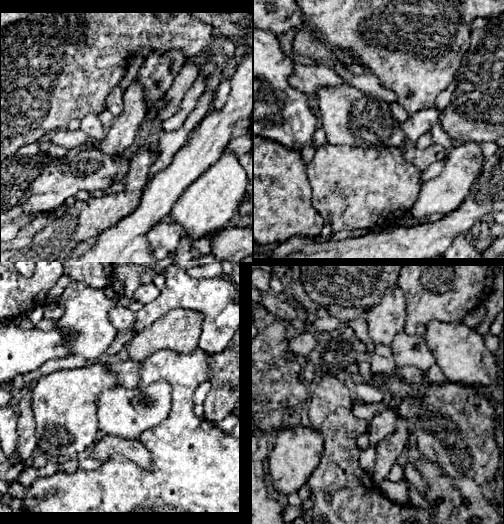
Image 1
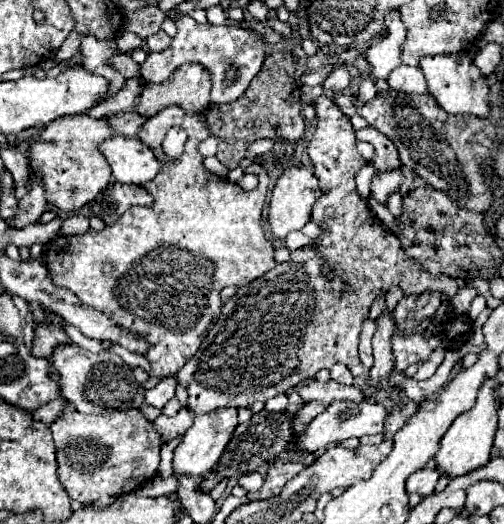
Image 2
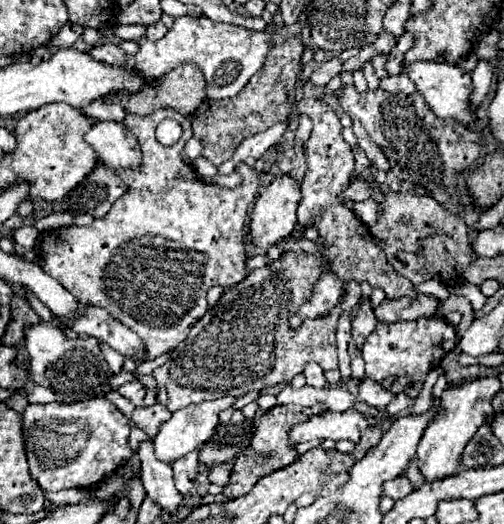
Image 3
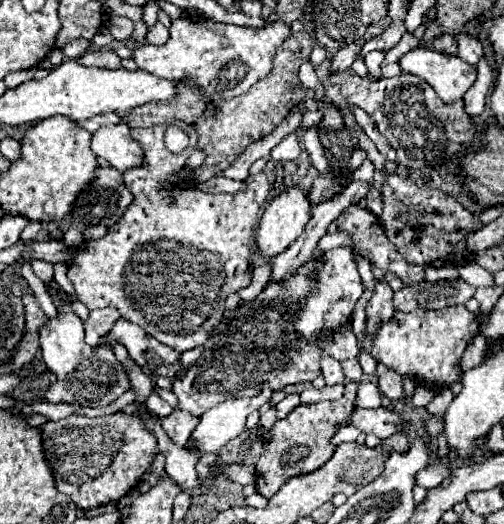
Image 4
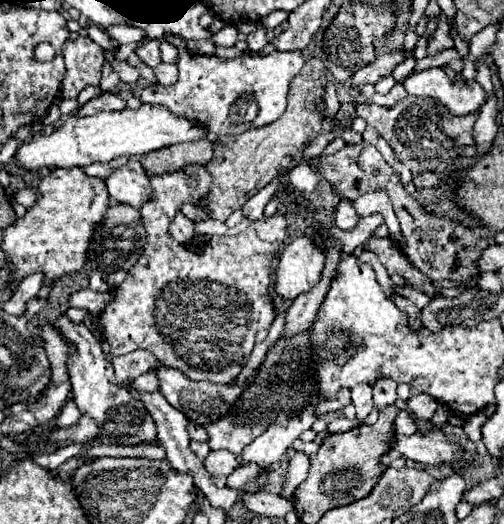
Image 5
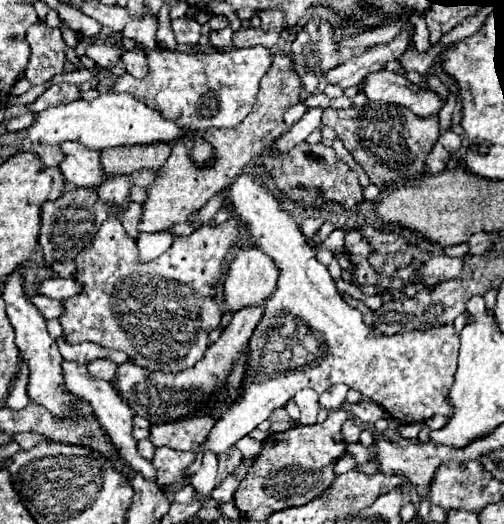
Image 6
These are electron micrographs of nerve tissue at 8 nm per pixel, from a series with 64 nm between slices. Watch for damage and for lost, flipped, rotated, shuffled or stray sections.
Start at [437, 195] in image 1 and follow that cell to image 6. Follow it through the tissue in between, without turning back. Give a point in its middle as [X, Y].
[310, 338]

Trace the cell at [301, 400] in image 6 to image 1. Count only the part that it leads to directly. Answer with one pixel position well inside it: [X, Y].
[90, 124]

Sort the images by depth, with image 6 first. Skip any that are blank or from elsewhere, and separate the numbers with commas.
6, 5, 4, 3, 2, 1

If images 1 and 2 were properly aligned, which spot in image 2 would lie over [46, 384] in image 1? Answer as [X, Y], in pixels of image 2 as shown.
[59, 134]

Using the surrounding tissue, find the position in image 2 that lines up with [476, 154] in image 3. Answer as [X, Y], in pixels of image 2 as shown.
[485, 141]

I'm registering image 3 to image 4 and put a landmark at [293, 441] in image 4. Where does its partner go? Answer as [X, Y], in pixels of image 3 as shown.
[266, 442]

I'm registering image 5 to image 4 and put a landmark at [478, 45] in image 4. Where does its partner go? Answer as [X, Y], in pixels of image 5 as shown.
[487, 62]

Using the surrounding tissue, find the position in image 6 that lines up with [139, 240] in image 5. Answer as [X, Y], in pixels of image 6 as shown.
[96, 231]

